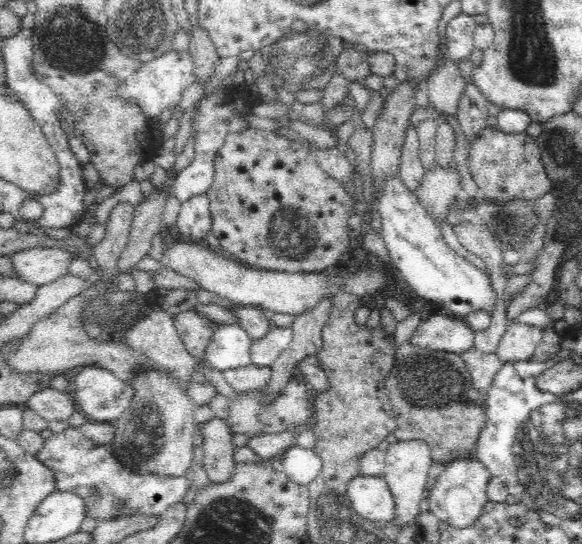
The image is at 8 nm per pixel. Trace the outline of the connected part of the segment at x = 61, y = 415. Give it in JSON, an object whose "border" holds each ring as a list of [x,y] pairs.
{"border":[[[46,388],[28,398],[23,406],[42,416],[46,421],[67,421],[74,415],[74,402],[70,391]]]}

